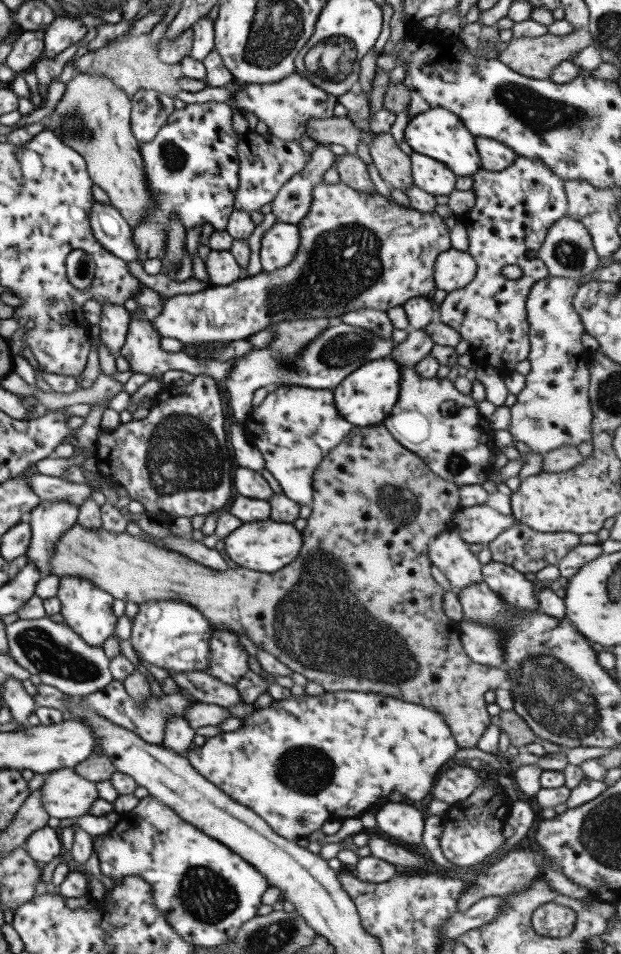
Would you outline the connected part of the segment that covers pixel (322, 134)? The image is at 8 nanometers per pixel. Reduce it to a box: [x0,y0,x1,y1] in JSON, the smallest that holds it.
[305,117,374,156]

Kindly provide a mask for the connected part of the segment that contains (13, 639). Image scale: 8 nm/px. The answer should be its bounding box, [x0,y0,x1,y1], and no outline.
[6,617,113,697]

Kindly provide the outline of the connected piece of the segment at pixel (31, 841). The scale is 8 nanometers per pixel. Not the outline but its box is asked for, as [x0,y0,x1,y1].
[24,825,64,864]

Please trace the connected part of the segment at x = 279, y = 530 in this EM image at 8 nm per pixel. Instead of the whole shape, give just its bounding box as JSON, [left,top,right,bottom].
[224,518,302,573]

